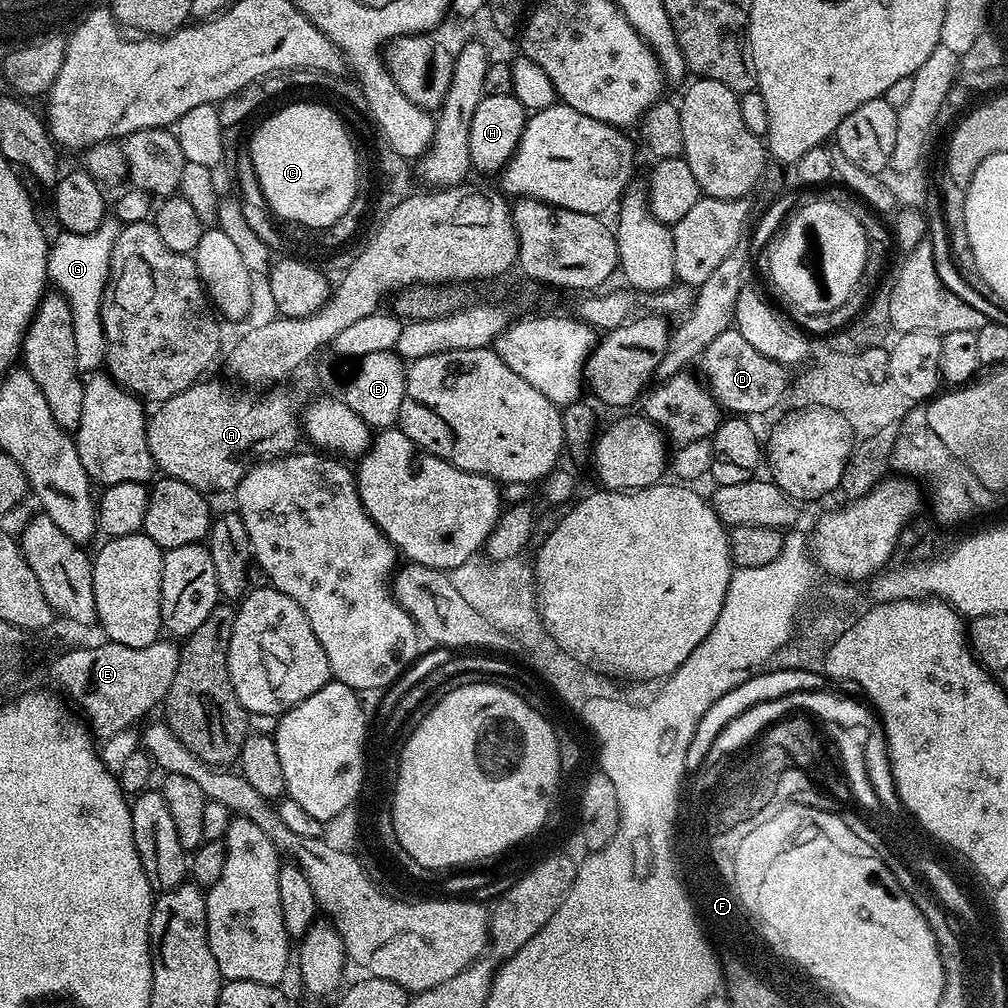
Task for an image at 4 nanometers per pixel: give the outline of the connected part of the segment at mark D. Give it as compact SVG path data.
M735 330L718 334L718 338L714 338L714 342L710 342L708 349L700 356L698 368L701 368L708 375L706 387L712 393L716 403L720 405L721 409L727 410L732 414L752 414L748 412L770 411L775 404L779 405L781 403L782 393L790 380L790 376L788 377L784 373L787 372L785 365L758 354L754 350L754 346L750 346L750 342L746 342L746 338L742 338L742 334Z

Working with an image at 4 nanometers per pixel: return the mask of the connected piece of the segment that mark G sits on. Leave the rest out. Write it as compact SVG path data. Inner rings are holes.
M105 219L104 223L98 226L90 234L74 234L73 232L61 231L58 239L48 250L48 279L51 287L59 295L66 298L70 306L70 314L74 322L74 350L76 351L76 361L81 373L91 374L105 363L108 350L108 341L104 338L104 327L100 321L100 307L104 304L104 294L109 287L110 281L110 258L112 257L112 247L118 238L121 225L115 219Z

